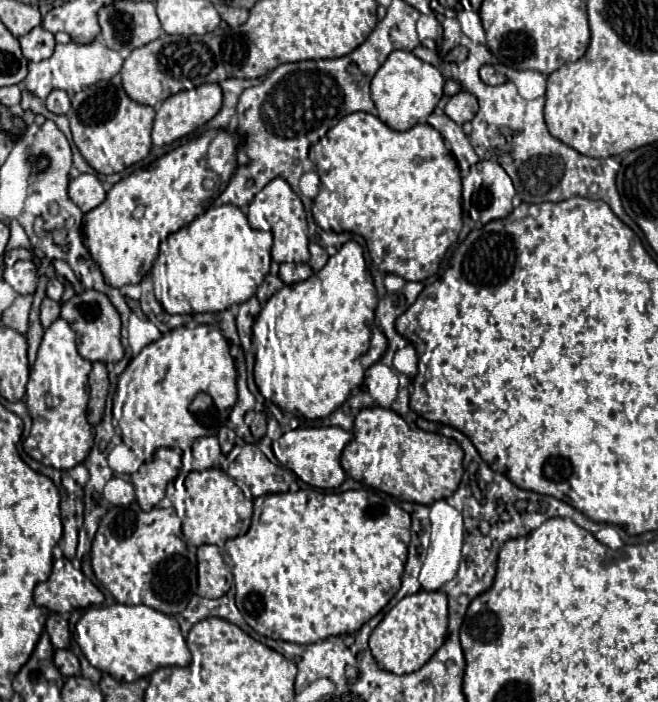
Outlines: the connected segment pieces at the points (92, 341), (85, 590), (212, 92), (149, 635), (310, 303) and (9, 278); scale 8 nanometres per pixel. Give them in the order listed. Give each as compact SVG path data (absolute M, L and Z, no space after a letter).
M93 288L77 292L71 300L61 304L61 318L69 324L69 328L77 334L79 340L79 354L85 360L99 360L99 362L119 362L123 358L121 346L121 318L111 300Z
M67 558L53 562L53 572L45 582L35 586L35 604L51 612L65 614L77 608L103 604L101 590Z
M203 84L199 88L181 90L181 92L169 96L165 102L161 102L157 106L157 114L155 114L155 122L153 122L153 144L165 146L165 144L171 144L171 142L187 136L195 128L209 122L219 112L219 108L221 108L219 84Z
M113 604L87 610L75 626L75 640L91 666L123 682L133 682L137 678L149 676L163 666L187 666L191 662L187 642L181 636L177 622L171 616L145 604Z
M349 240L347 244L343 244L341 250L339 250L335 256L331 256L329 262L327 262L319 272L315 272L313 276L309 276L307 280L297 282L297 284L289 284L289 286L283 286L281 290L277 290L277 292L267 300L267 304L261 308L261 312L259 312L259 316L257 316L257 320L255 320L253 324L252 344L255 353L253 373L255 382L257 382L259 392L263 394L263 398L275 402L275 404L277 404L279 408L283 408L283 410L293 412L295 416L305 416L305 418L309 418L309 420L325 418L325 416L329 416L333 410L337 410L337 406L341 406L341 404L349 398L349 394L351 394L355 388L359 388L359 386L363 384L363 374L365 374L365 370L367 370L371 364L375 364L375 362L383 356L383 352L387 350L387 338L385 338L385 334L381 332L381 328L375 324L375 306L377 306L377 294L375 294L373 278L371 278L371 274L369 274L369 270L367 270L367 264L365 264L365 258L363 258L363 248L361 248L357 242L353 242L353 240Z
M21 260L21 262L15 262L11 268L5 268L3 278L19 294L33 294L35 280L37 280L37 268L35 268L33 260Z

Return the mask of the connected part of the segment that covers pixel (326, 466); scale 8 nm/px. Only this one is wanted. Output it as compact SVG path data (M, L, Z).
M337 426L329 428L297 428L291 434L295 434L295 442L289 446L282 447L282 439L277 440L277 460L281 465L289 468L301 478L305 484L329 490L329 488L339 488L345 480L345 472L341 468L341 452L343 448L353 440L353 434L347 430L341 430Z

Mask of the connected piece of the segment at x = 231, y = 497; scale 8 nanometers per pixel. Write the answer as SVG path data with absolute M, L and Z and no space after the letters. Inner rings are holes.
M193 444L191 448L183 451L181 470L174 482L169 483L166 488L166 497L181 518L183 540L196 547L201 544L215 544L223 548L229 538L237 538L249 530L253 514L253 496L249 488L243 482L233 480L227 470L209 468L203 472L191 471L201 471L193 470Z

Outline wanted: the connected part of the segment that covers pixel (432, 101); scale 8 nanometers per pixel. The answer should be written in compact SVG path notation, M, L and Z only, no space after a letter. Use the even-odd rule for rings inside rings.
M395 50L371 80L371 100L375 102L377 116L389 128L403 132L413 128L435 110L437 102L443 96L443 84L445 80L435 66L419 60L413 52Z

